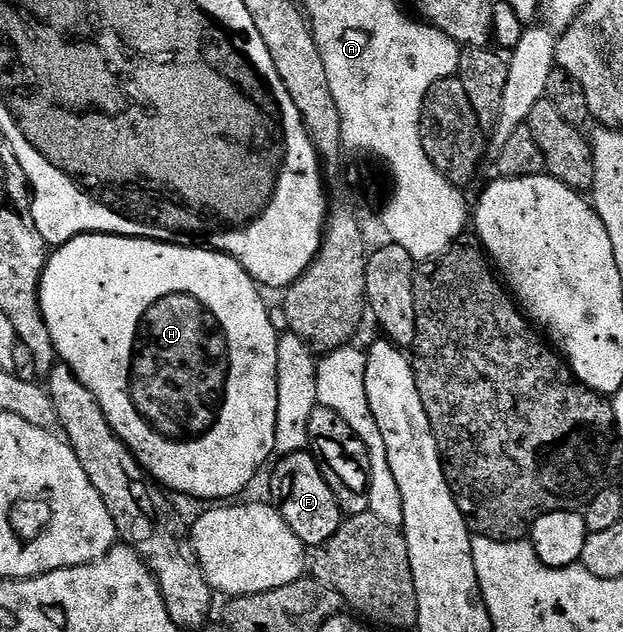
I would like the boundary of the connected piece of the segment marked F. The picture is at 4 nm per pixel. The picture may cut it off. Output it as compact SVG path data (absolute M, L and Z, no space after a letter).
M303 450L285 455L272 480L276 483L278 507L296 537L306 546L323 546L340 529L342 509L336 491L328 484L323 467L311 451Z

